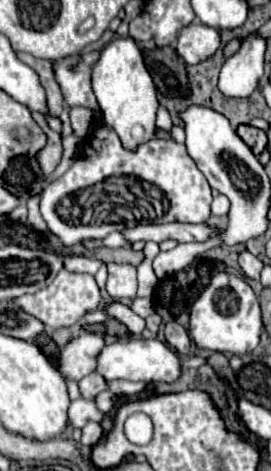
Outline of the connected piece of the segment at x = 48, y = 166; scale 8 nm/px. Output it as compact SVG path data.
M33 112L33 118L43 128L43 132L47 134L47 144L37 152L37 162L39 162L39 168L41 168L43 174L51 174L55 170L55 166L59 164L59 160L61 160L61 152L63 152L61 136L55 130L49 128L49 124L47 124L43 114Z

